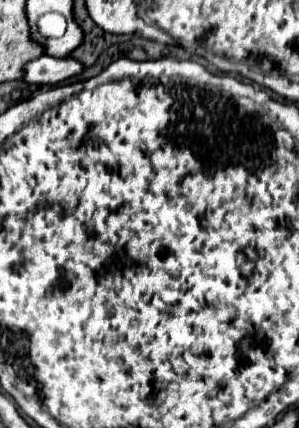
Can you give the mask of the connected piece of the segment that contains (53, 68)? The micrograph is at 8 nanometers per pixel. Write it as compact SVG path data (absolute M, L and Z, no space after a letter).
M42 55L34 61L30 61L24 67L24 71L26 71L24 81L28 81L28 83L54 85L54 83L60 83L60 81L70 79L74 75L80 75L84 71L84 65L74 57L58 59L52 55Z

